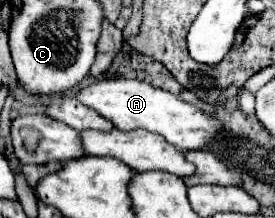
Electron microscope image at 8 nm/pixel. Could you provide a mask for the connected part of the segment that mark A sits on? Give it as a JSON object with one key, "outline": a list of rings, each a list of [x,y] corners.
{"outline":[[[126,78],[96,80],[94,84],[88,84],[86,88],[82,88],[76,94],[76,98],[84,106],[96,110],[100,116],[108,118],[116,128],[120,130],[144,128],[148,132],[156,132],[182,152],[204,148],[220,132],[220,124],[210,116],[206,116],[202,110],[198,110],[196,106],[140,80],[126,80]]]}

